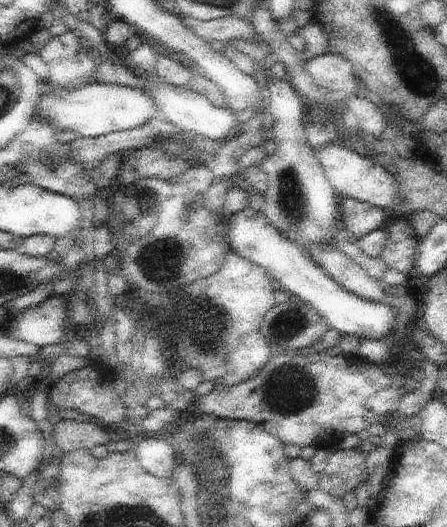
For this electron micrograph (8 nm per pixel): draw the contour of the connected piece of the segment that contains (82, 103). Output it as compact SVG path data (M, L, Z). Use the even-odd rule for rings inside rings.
M89 82L81 87L68 88L40 83L40 98L36 115L55 130L68 129L85 137L104 136L111 132L130 130L146 123L153 116L163 118L150 95L141 88L123 84Z

